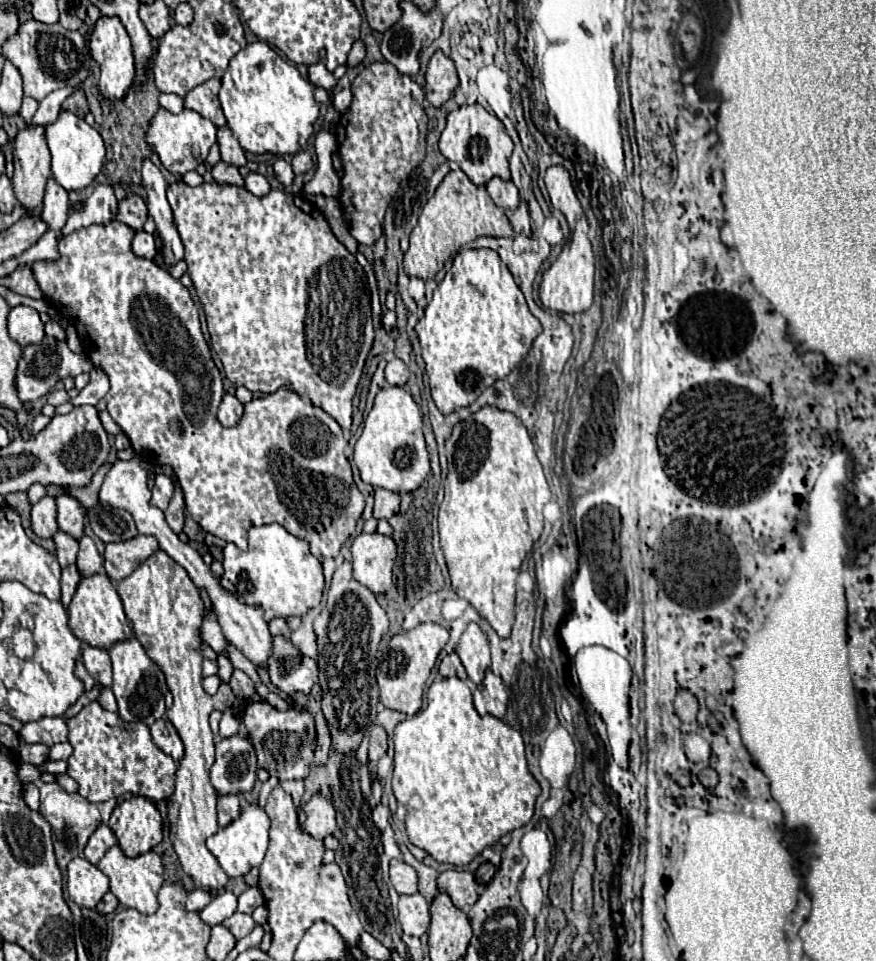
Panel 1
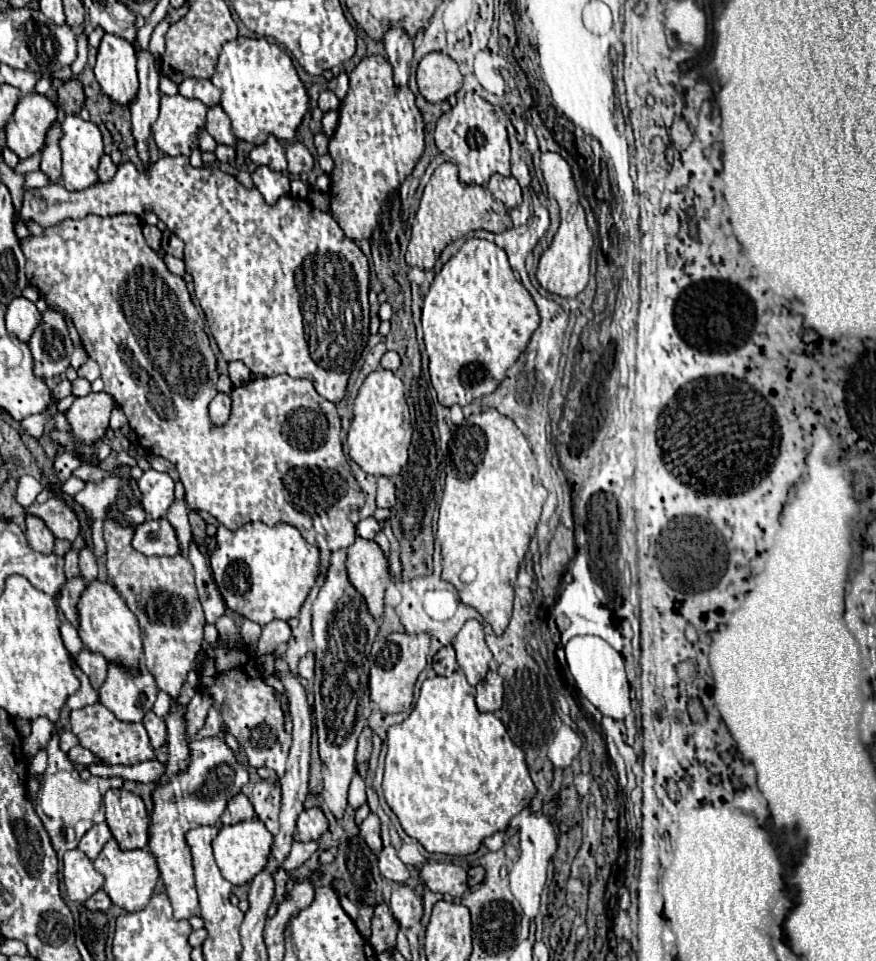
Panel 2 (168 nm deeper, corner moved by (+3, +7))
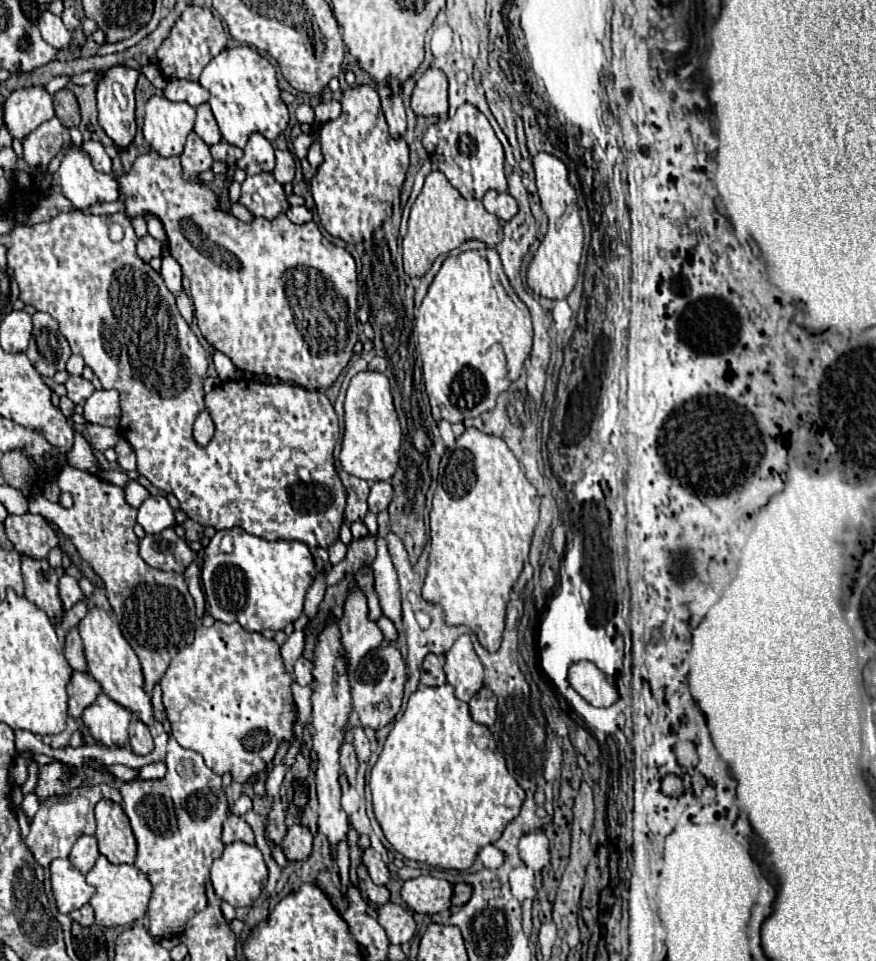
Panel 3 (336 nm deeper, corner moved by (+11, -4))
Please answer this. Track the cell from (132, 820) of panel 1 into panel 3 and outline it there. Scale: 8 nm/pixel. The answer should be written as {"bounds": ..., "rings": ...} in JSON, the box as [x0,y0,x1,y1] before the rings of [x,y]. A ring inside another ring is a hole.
{"bounds":[96,799,136,865],"rings":[[[102,799],[96,805],[96,823],[96,839],[100,853],[110,863],[132,865],[136,857],[136,839],[124,809],[114,801]]]}

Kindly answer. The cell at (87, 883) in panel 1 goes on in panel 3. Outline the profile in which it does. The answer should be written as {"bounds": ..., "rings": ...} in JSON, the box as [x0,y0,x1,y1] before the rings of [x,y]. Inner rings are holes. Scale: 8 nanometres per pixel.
{"bounds":[50,859,94,913],"rings":[[[56,859],[50,863],[50,883],[60,913],[80,909],[94,895],[94,887],[86,883],[84,875],[68,859]]]}

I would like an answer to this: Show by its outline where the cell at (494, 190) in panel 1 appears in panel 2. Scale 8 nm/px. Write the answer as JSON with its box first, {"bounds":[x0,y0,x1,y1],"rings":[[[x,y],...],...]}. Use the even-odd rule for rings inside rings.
{"bounds":[488,174,522,210],"rings":[[[492,174],[488,188],[492,192],[492,196],[496,200],[502,200],[504,206],[508,210],[512,210],[514,206],[518,206],[522,202],[522,194],[520,194],[520,186],[516,182],[514,176],[500,176],[500,174]]]}

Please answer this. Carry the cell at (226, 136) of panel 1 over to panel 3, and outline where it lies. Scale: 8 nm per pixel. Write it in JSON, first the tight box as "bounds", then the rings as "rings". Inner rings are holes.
{"bounds":[194,103,222,145],"rings":[[[208,103],[204,105],[198,105],[196,107],[196,123],[194,123],[194,131],[206,141],[206,145],[214,145],[222,139],[220,135],[220,129],[218,129],[218,123],[212,115],[212,109]]]}

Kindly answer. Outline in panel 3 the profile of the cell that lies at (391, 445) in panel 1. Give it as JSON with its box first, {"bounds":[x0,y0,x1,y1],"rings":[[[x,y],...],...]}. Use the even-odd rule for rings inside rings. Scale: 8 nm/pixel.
{"bounds":[340,371,402,481],"rings":[[[360,371],[352,377],[344,401],[344,441],[340,465],[346,473],[366,481],[390,481],[400,459],[402,431],[392,403],[388,377],[376,371]]]}

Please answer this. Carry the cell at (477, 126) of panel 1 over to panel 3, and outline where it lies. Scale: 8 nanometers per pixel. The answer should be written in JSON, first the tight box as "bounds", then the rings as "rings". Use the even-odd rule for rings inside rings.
{"bounds":[422,103,506,199],"rings":[[[470,103],[458,107],[456,115],[448,121],[430,125],[422,137],[422,143],[438,171],[460,191],[464,199],[482,199],[486,191],[494,189],[498,193],[506,191],[504,177],[504,151],[502,143],[494,135],[488,119]]]}

